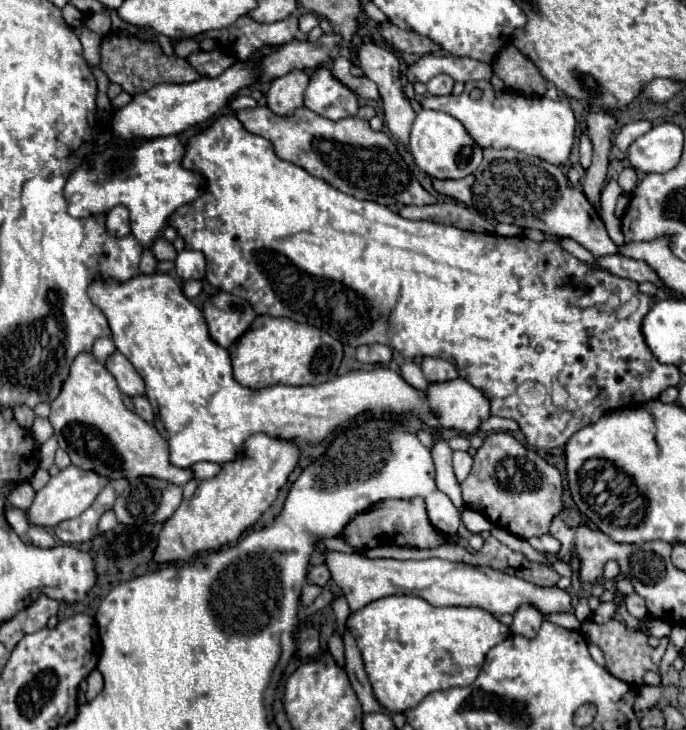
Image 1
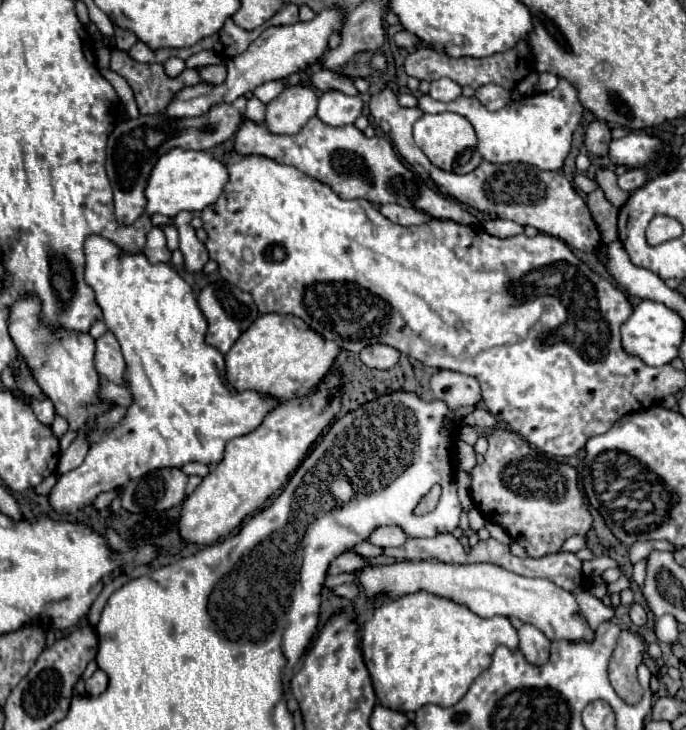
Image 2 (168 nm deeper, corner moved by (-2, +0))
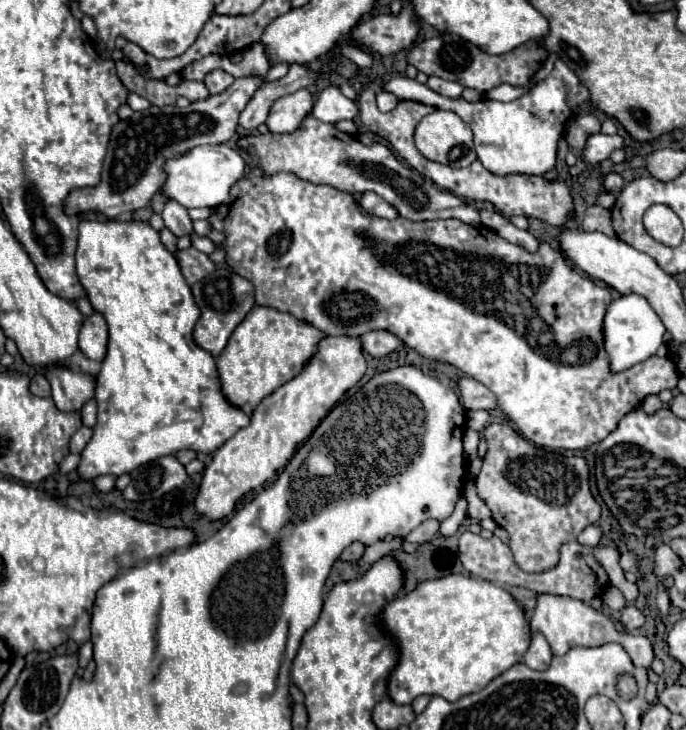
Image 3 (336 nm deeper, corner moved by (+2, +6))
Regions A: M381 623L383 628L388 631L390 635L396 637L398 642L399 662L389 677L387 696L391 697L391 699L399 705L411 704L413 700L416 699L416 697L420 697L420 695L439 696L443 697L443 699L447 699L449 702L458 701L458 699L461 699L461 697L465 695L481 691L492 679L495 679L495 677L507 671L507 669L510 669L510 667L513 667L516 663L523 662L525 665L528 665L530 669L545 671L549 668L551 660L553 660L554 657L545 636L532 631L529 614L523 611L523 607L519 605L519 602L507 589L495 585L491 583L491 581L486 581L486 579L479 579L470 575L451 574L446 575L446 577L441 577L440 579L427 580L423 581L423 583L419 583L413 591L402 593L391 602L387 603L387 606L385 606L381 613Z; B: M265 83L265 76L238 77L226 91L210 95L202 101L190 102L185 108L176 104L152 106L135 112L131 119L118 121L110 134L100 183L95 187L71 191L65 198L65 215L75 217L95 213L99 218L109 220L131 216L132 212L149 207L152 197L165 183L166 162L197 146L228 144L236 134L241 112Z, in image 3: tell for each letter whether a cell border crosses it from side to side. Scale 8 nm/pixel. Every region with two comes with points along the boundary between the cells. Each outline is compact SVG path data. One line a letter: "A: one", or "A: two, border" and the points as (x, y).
A: two, border (534, 632), (522, 656), (522, 661)
B: one

